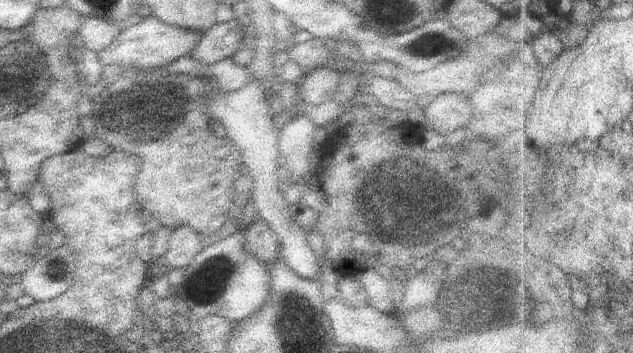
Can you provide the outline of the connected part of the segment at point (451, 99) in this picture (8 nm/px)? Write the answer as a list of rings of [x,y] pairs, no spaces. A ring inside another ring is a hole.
[[[443,93],[423,109],[429,121],[425,127],[433,127],[437,133],[446,137],[458,127],[465,127],[471,105],[463,93]]]

